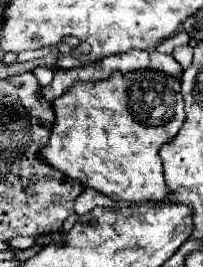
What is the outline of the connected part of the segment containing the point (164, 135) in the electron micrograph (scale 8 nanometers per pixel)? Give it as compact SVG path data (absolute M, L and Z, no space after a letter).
M134 70L126 74L112 72L112 76L106 80L74 82L66 94L54 100L52 108L56 124L52 124L50 140L38 154L48 166L118 202L142 204L160 202L166 198L168 186L164 184L158 150L164 142L170 142L176 136L186 118L180 82L176 78L158 70Z

